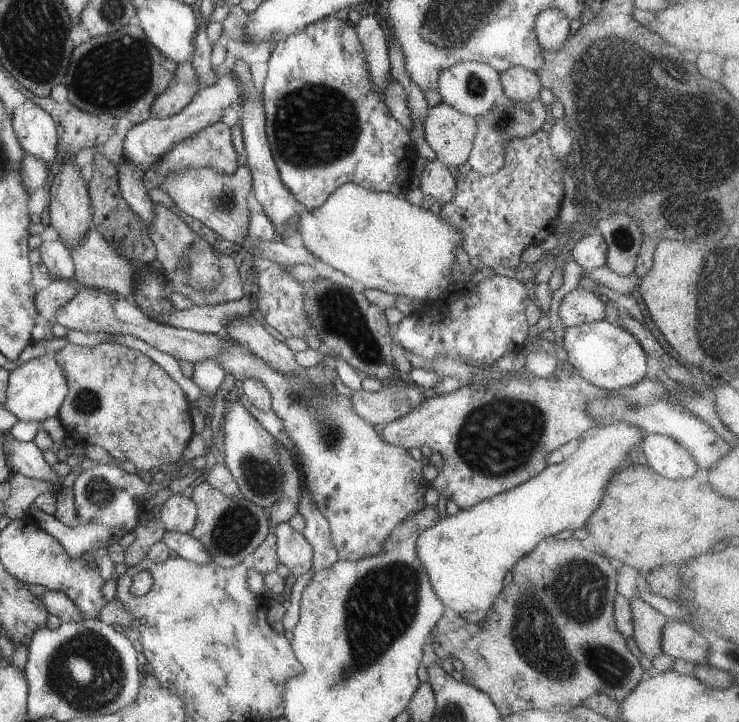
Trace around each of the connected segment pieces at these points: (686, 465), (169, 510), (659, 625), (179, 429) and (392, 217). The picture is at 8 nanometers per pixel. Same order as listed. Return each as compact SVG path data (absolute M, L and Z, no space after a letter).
M662 433L644 436L643 451L649 467L669 479L689 479L699 469L692 453L676 439Z
M172 495L161 508L161 519L168 531L191 533L197 521L197 506L191 497Z
M632 596L629 599L633 614L633 637L643 656L652 660L663 652L661 638L668 618L640 598Z
M67 343L53 354L67 378L67 395L57 414L66 436L84 446L98 444L118 462L129 461L144 473L182 463L183 452L194 434L192 406L182 387L157 362L143 352L116 343L100 343L95 347Z
M349 182L339 186L328 197L328 200L320 205L320 208L312 209L301 214L299 231L302 238L302 244L313 252L316 258L320 259L324 264L332 266L332 268L344 273L346 276L354 279L356 282L365 286L366 289L378 289L397 296L406 295L410 298L418 299L421 303L431 301L438 298L442 292L446 290L446 287L450 282L454 281L451 275L451 269L453 268L453 262L456 263L456 249L461 246L463 242L463 236L461 232L449 222L446 222L440 215L436 216L428 208L422 206L419 207L410 203L405 199L404 195L395 195L388 191L375 191L368 190L359 184Z

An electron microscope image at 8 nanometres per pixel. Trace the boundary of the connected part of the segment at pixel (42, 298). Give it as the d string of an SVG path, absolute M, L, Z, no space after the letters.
M51 279L49 286L35 294L35 307L48 321L54 323L54 314L77 292L78 288L66 279Z

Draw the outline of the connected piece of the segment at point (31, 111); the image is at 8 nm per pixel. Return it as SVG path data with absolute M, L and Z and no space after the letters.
M26 99L21 105L18 105L12 114L14 132L16 133L18 142L24 149L25 156L32 155L42 158L47 162L47 169L49 170L49 164L56 158L56 122L50 114L48 114L40 105L34 104L32 100Z

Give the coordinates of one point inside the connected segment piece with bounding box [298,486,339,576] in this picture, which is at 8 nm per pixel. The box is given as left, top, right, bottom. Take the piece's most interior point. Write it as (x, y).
(317, 531)

